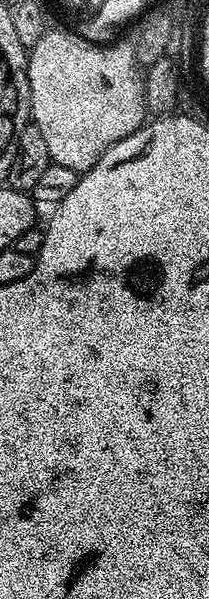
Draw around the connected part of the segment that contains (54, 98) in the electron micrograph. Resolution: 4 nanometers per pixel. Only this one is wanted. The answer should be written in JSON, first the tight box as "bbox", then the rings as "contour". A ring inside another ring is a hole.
{"bbox":[27,27,149,175],"contour":[[[51,27],[45,35],[41,35],[41,43],[37,43],[37,47],[30,49],[27,54],[27,78],[31,92],[30,120],[45,138],[52,162],[71,168],[78,175],[92,169],[110,145],[140,129],[149,117],[143,86],[145,73],[135,54],[134,44],[109,44],[89,41],[75,31],[70,33],[67,29]]]}

